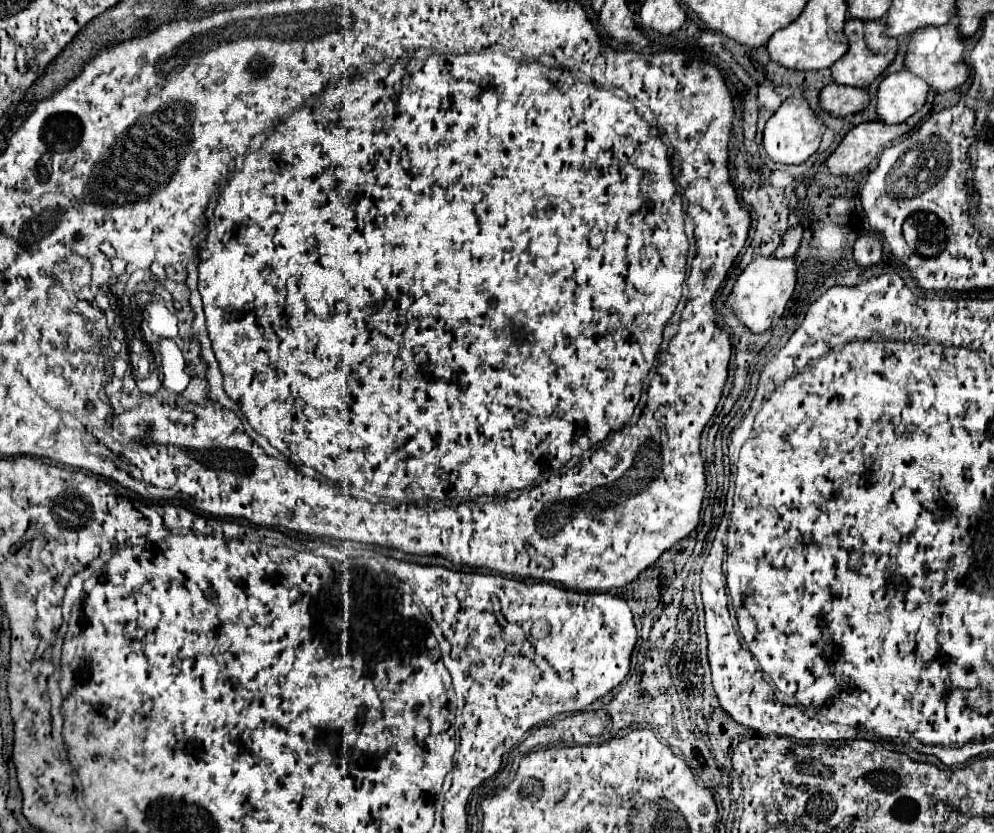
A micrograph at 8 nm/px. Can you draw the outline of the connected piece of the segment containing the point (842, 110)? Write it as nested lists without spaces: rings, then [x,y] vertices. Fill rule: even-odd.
[[[839,83],[827,85],[821,91],[819,99],[821,99],[821,107],[825,111],[833,113],[835,117],[847,117],[847,115],[859,113],[869,105],[867,91],[857,89],[857,87],[839,85]]]

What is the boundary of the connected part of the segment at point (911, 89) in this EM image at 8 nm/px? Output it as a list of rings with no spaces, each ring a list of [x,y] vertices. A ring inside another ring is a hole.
[[[909,71],[887,75],[879,85],[877,115],[883,123],[903,123],[927,101],[931,87]]]

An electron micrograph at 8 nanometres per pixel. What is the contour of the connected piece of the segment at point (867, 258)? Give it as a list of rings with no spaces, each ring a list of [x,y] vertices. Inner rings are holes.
[[[861,235],[855,241],[853,255],[857,265],[861,267],[875,265],[875,263],[881,261],[883,255],[882,242],[875,235]]]

